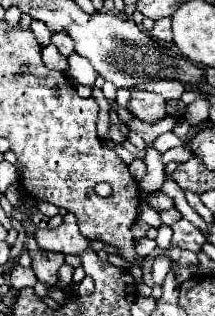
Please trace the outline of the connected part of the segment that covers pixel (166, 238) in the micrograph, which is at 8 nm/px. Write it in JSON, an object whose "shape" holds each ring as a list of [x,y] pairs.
{"shape":[[[162,224],[162,226],[158,228],[158,236],[156,236],[156,242],[158,242],[160,252],[164,252],[164,248],[170,246],[170,240],[172,240],[172,228],[166,226],[166,224]]]}

